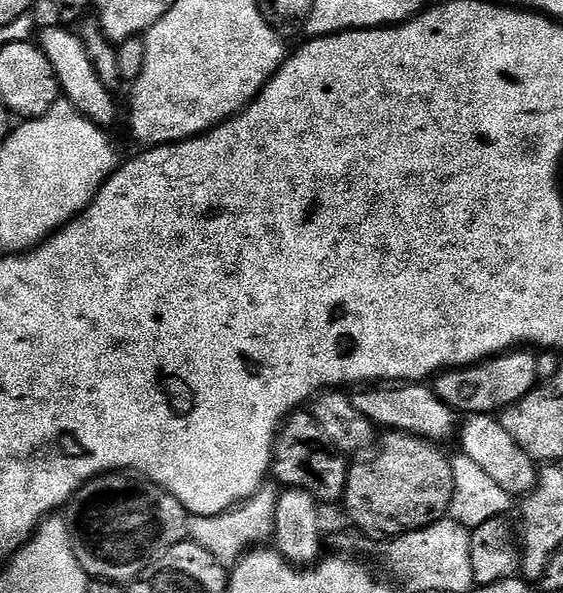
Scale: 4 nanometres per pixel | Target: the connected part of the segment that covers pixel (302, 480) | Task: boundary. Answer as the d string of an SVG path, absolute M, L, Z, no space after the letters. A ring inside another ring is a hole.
M295 412L282 423L274 440L272 474L283 487L308 492L319 504L341 503L346 497L347 473L347 459L331 448L328 436L324 436L320 424L309 412Z

